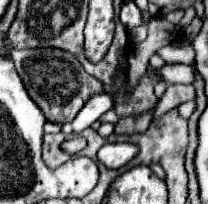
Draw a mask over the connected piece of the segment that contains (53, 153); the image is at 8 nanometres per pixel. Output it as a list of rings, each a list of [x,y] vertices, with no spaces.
[[[63,133],[44,135],[43,137],[42,158],[45,164],[51,169],[59,167],[62,165],[62,162],[66,162],[69,158],[76,156],[61,149],[63,141],[67,141],[67,135],[63,135]]]

